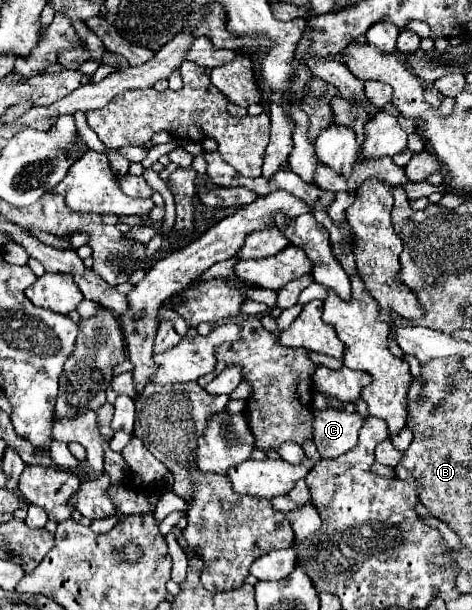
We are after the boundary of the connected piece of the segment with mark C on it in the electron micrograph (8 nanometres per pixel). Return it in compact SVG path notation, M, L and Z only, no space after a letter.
M325 408L313 412L313 442L321 458L333 460L349 452L357 444L357 434L363 426L363 418L353 412Z

